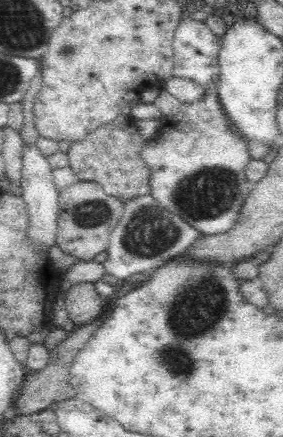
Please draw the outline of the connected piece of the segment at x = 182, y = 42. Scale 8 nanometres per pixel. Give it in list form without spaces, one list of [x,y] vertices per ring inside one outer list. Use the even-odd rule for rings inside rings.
[[[182,20],[174,36],[174,76],[192,80],[202,88],[216,88],[220,82],[222,42],[206,24]]]

